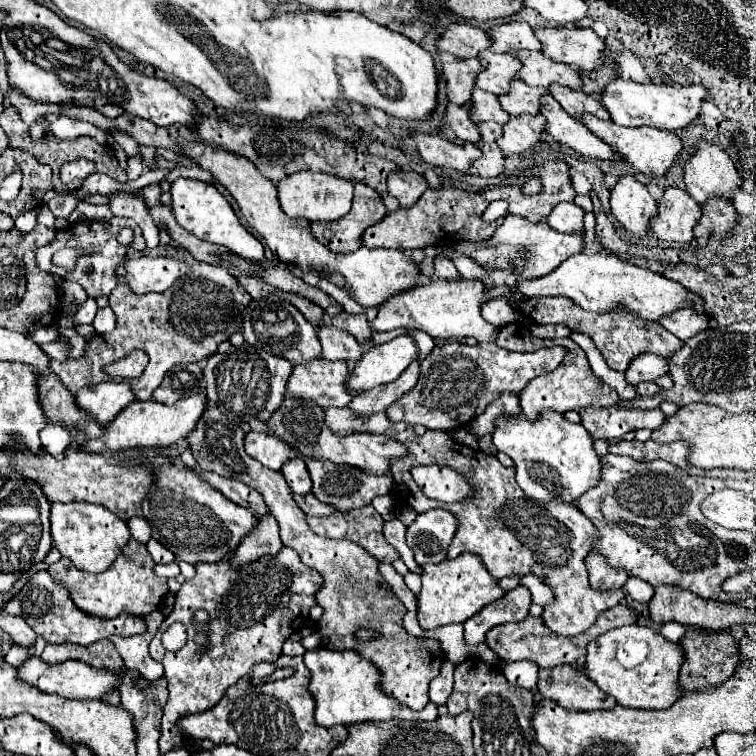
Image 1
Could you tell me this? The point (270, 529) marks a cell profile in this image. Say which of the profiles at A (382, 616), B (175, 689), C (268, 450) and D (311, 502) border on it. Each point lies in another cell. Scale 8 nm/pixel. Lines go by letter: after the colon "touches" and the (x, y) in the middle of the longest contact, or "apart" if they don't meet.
A: touches (278, 528)
B: touches (254, 560)
C: apart
D: apart

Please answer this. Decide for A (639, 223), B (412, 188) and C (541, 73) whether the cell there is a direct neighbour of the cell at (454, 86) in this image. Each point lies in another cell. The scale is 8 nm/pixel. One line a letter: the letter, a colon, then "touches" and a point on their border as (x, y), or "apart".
A: apart
B: apart
C: apart

